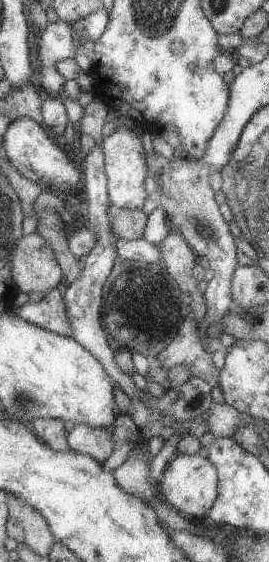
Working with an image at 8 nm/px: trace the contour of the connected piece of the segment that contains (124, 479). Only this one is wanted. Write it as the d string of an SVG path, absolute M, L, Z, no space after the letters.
M139 451L135 455L132 453L130 458L124 461L122 466L116 467L112 474L115 481L122 487L124 492L141 498L146 504L154 497L160 497L158 487L152 486L150 482L150 462L152 456Z

